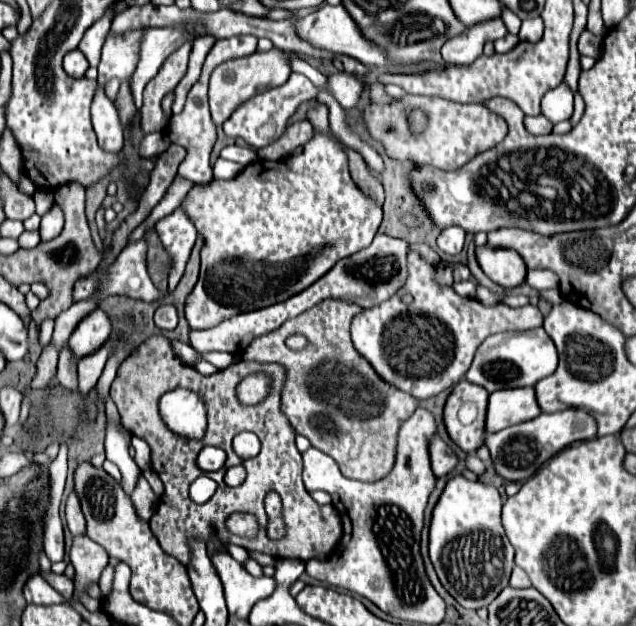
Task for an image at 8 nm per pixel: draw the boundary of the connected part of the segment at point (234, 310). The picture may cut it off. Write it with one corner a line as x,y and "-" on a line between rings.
314,107
308,113
308,121
316,127
316,135
304,145
302,153
278,161
254,161
230,181
216,179
206,187
194,187
182,201
188,217
204,237
200,279
184,307
192,329
210,329
232,315
286,301
318,281
340,259
372,243
383,210
352,183
344,149
326,133
326,107

